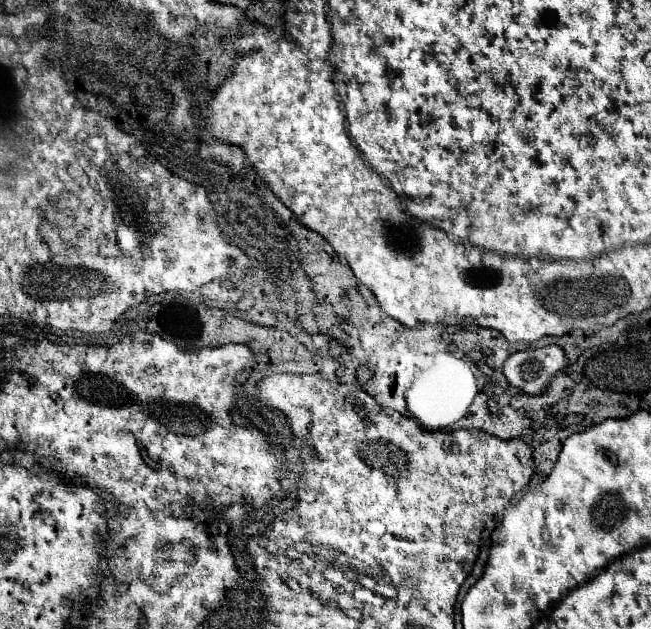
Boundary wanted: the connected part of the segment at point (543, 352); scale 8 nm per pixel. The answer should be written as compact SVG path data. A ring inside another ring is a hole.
M551 344L511 354L503 364L503 374L511 386L533 396L543 392L551 378L563 368L565 354L559 346Z

